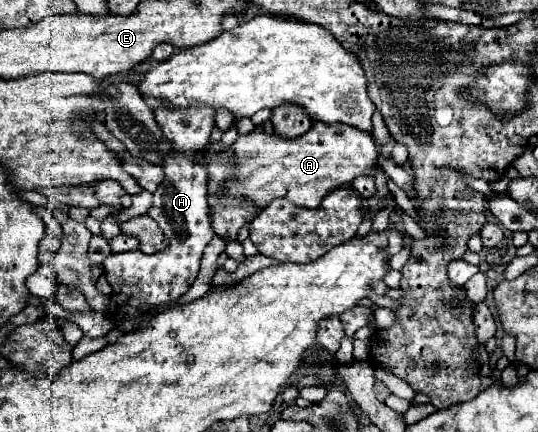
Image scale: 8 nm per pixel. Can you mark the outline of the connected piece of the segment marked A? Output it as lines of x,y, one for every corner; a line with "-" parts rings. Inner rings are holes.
313,122
311,130
295,140
265,134
255,128
231,144
235,176
225,180
221,194
239,196
263,210
275,198
287,198
301,208
317,208
321,200
339,184
369,174
377,164
377,150
371,134
351,128
349,124

